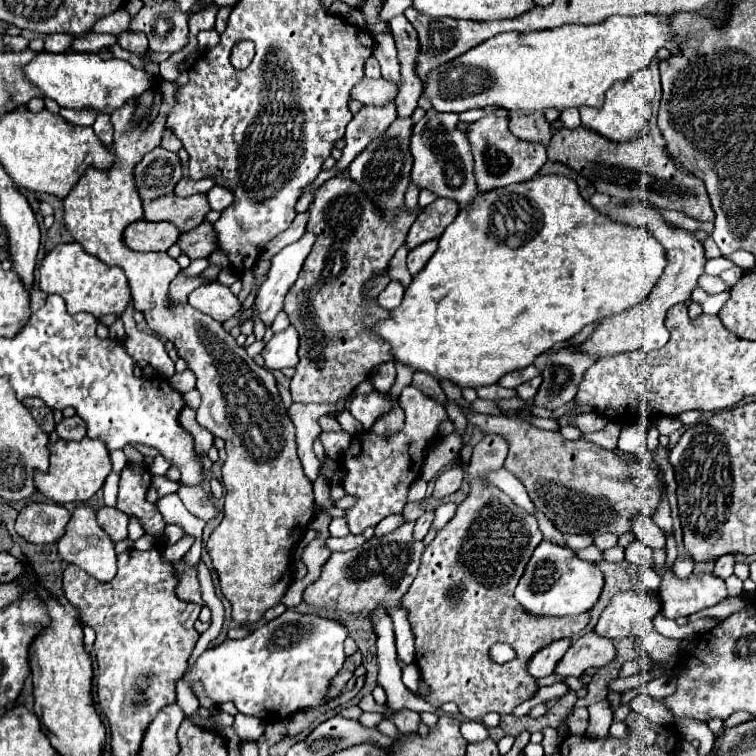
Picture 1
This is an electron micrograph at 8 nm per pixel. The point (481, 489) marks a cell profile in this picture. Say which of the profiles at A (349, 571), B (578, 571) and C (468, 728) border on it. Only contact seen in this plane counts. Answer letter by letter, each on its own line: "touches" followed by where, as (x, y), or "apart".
A: touches (414, 577)
B: touches (523, 606)
C: touches (472, 719)

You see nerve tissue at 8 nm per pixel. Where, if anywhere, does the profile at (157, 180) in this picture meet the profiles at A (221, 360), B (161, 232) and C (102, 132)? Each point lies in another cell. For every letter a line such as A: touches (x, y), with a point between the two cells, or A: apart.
A: touches (134, 173)
B: apart
C: apart

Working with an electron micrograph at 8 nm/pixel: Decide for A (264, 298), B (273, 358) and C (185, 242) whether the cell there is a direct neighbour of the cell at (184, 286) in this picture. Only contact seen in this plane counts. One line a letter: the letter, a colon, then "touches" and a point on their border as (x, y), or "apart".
A: apart
B: apart
C: apart

